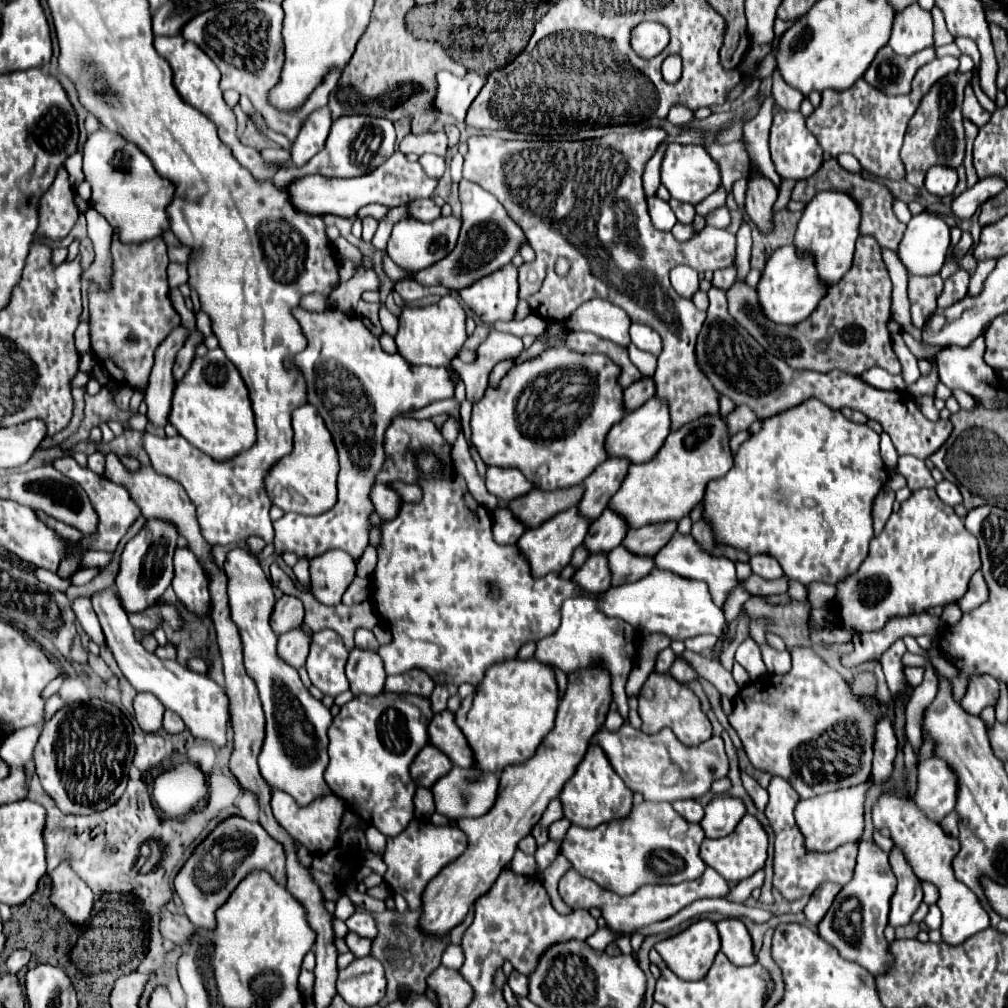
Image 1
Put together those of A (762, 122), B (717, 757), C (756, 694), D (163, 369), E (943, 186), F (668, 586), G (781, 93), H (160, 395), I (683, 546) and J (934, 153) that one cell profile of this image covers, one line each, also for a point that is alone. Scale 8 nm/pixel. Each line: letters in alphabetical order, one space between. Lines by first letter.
A
B
C
D H
E
F
G
I
J

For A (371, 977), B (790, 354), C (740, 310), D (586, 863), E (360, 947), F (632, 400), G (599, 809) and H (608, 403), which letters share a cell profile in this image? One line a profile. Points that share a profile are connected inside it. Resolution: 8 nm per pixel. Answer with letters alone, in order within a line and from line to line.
A
B C
D
E
F
G
H

